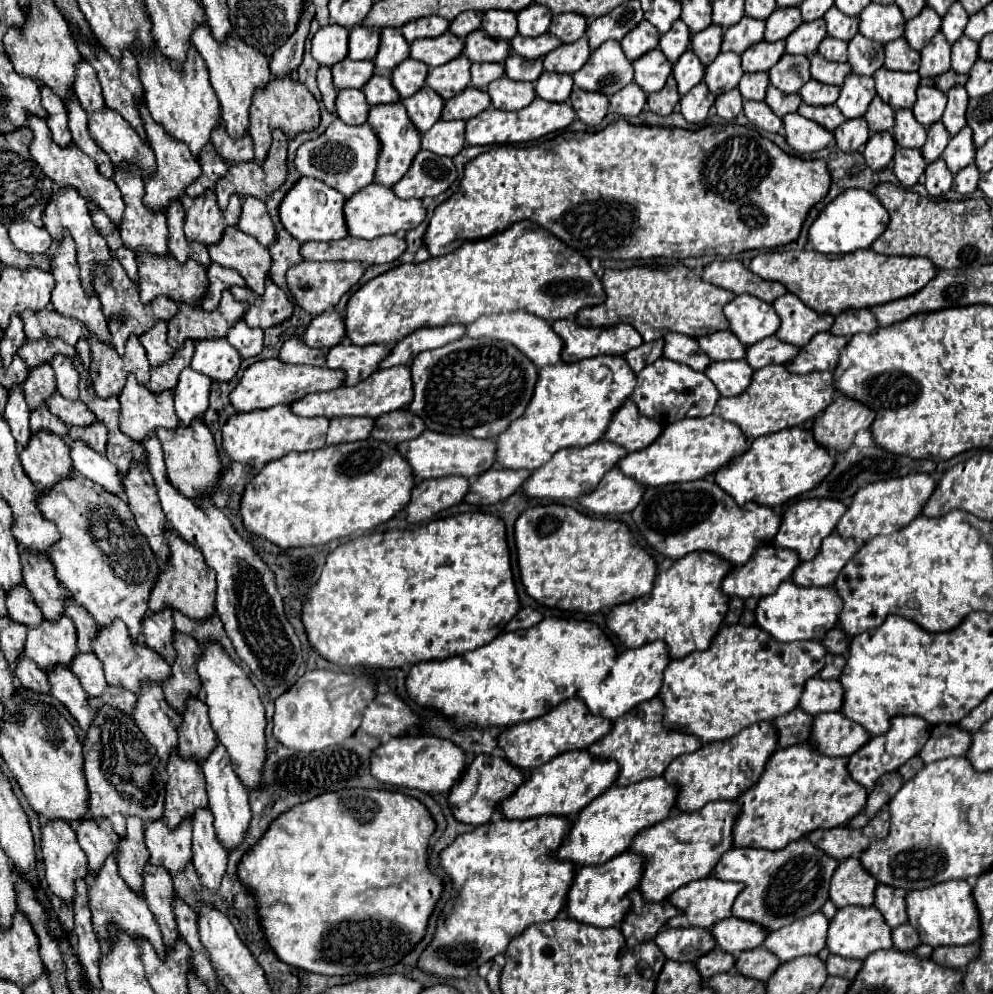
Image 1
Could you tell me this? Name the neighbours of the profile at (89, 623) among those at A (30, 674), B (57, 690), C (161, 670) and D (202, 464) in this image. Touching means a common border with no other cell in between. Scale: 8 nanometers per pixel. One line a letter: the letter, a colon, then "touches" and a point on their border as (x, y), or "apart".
A: apart
B: apart
C: touches (93, 639)
D: apart

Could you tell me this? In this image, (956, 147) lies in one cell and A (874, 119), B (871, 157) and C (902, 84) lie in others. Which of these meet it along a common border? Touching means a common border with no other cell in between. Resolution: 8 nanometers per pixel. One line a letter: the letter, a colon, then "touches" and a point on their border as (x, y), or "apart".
A: apart
B: apart
C: apart

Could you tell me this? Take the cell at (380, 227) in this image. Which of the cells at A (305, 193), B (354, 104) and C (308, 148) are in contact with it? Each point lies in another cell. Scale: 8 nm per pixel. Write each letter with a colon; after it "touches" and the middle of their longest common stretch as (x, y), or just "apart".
A: touches (344, 217)
B: apart
C: touches (361, 188)

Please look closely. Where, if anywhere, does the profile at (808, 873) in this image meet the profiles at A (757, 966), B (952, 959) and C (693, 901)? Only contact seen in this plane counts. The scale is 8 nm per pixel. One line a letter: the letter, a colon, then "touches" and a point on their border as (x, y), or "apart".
A: apart
B: apart
C: touches (733, 881)

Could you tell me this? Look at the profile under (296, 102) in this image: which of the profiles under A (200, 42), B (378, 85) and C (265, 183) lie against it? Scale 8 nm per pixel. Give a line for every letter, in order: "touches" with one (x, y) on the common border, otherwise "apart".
A: touches (251, 104)
B: apart
C: touches (271, 144)

